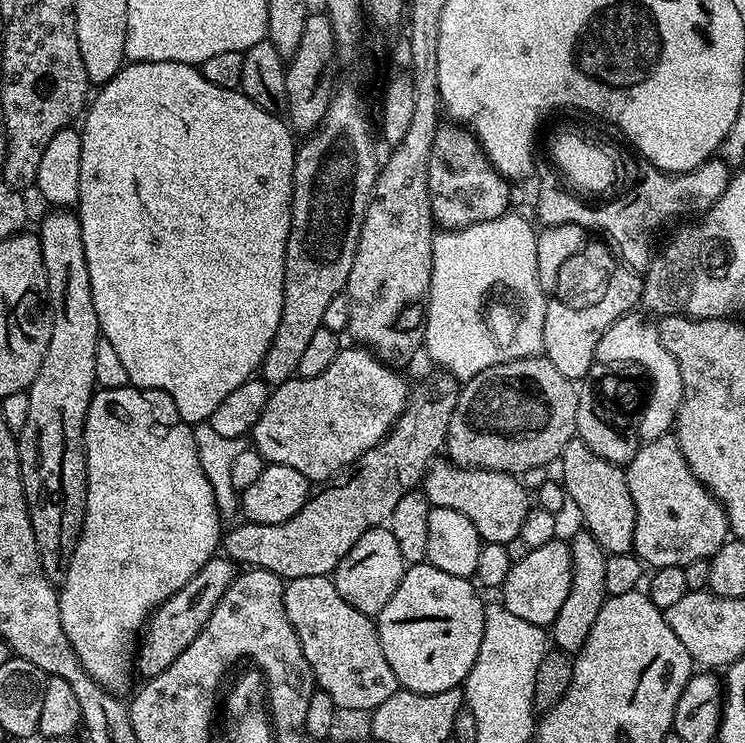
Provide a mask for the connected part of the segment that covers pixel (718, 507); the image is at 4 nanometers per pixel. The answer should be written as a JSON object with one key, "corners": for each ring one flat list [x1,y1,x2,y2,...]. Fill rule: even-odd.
{"corners":[[667,434,656,440,641,443,634,458,626,466,630,498,634,498,636,521,634,522,634,542,632,547,635,555,649,569,678,566,685,568,690,562,708,560,719,550,725,540,729,539,728,515,716,497,708,491,708,487,690,470,680,447,676,445,676,437]]}

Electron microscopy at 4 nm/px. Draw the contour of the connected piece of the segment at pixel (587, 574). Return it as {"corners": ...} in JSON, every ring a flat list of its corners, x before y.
{"corners":[[579,530,570,539,572,550,572,581,570,594,566,594,566,602,562,602,562,610,558,610,558,618,550,625,550,640,559,651,575,654,582,650,586,638,590,638,590,626,594,626,594,618,598,618,598,610,602,610,608,599,606,590,606,553,587,530]]}

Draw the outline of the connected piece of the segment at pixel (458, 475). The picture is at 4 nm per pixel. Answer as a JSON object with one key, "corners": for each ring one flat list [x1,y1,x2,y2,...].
{"corners":[[444,458,437,459,428,469,422,481,422,491,431,507,466,514,466,518,474,522,481,541,486,544,511,545,519,537,522,521,530,507,530,492,513,473,461,468]]}

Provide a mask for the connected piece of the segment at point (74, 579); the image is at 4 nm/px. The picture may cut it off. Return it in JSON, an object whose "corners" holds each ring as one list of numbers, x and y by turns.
{"corners":[[135,386,100,388,92,394,92,401,88,404,84,419,84,464,88,468,84,525,80,531,78,546,70,558,70,570,58,588,62,630,66,630,66,638,74,654,78,654,78,662,82,662,88,673,113,694,123,693,123,688,128,684,128,671,131,673,134,668,134,649,138,644,138,633,148,623,149,616,156,611,159,604,166,602,166,598,178,594,178,590,182,590,182,586,186,586,186,582,190,582,190,578,194,578,194,574,198,574,198,570,202,570,202,566,206,566,206,562,217,555,222,544,222,521,218,506,214,502,214,490,210,490,210,481,202,471,202,462,198,462,198,446,194,446,192,428,183,422,163,424,156,417,151,402,144,396,147,395]]}

